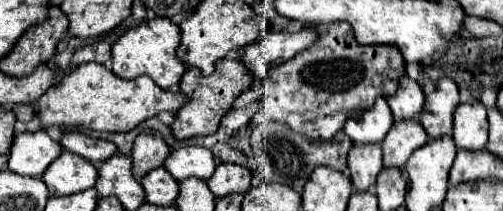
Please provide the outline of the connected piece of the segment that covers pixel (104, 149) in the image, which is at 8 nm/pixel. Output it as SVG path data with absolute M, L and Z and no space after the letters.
M65 132L65 136L61 138L61 146L73 154L87 158L93 164L103 164L107 158L117 154L117 146L113 142L91 138L83 132Z

